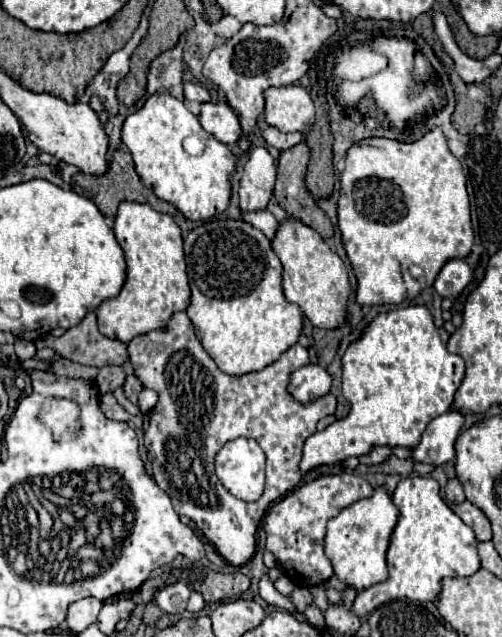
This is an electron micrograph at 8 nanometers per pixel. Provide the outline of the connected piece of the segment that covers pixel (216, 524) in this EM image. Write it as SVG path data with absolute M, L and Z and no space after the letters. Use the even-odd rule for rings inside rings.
M175 313L171 321L167 323L167 329L147 333L143 337L135 337L129 343L129 361L135 369L137 379L145 389L153 389L159 395L157 405L149 413L149 427L145 429L145 447L151 461L153 479L157 485L171 497L175 513L185 515L191 521L197 523L203 537L217 549L217 553L231 565L241 567L245 565L253 553L255 553L255 533L261 517L265 515L267 507L281 499L285 493L289 493L301 479L299 463L301 463L301 451L303 443L309 435L313 435L317 429L317 421L335 413L335 397L325 395L319 401L311 405L299 405L293 401L293 397L287 393L287 381L289 375L309 363L307 349L301 345L293 345L287 349L275 363L271 363L267 369L257 373L247 373L243 377L231 377L223 373L215 361L209 357L209 353L201 347L199 339L195 337L193 325L187 317L187 313ZM237 437L249 437L255 439L266 456L266 482L265 493L261 499L253 503L239 503L237 497L227 495L227 489L221 485L219 477L215 475L215 455L221 451L221 447Z

